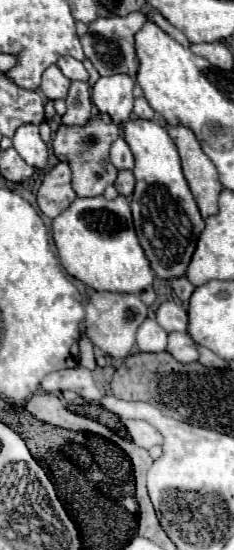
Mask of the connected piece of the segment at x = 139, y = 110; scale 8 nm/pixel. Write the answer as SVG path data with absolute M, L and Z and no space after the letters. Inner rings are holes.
M141 97L141 99L135 99L135 107L133 107L133 113L141 119L153 119L155 117L155 111L149 107L147 99Z

